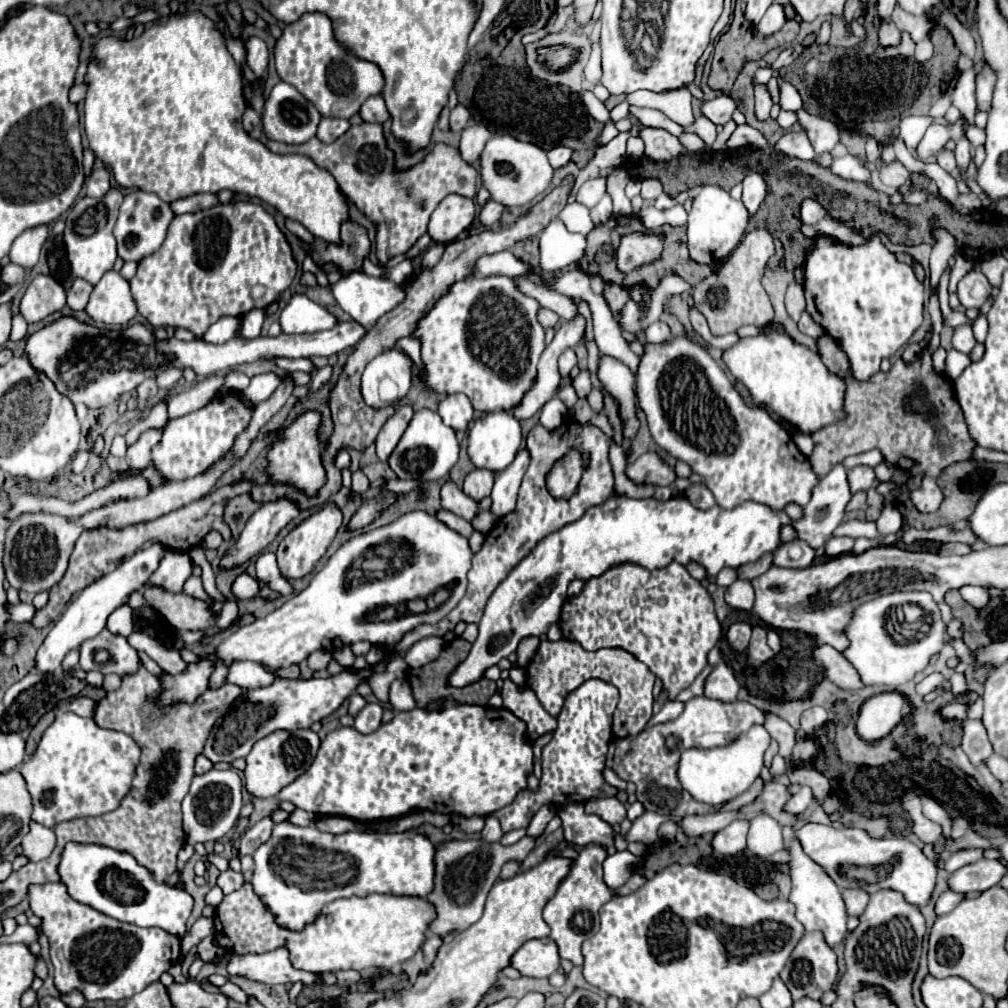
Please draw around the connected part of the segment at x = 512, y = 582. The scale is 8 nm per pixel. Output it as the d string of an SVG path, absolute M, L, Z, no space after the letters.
M610 496L604 504L588 508L588 512L560 530L548 534L544 540L532 548L532 552L512 568L512 572L498 584L496 592L490 596L484 616L478 624L480 634L476 642L472 644L472 650L468 658L456 668L456 672L450 676L452 686L466 686L482 678L484 670L492 664L498 664L502 658L512 654L518 646L518 642L526 636L542 636L548 632L550 624L558 622L560 610L568 590L568 584L576 578L590 580L602 576L606 570L616 568L620 564L638 564L648 570L666 568L670 562L680 562L682 566L690 562L698 562L706 566L708 576L716 576L722 568L740 568L742 564L756 562L762 554L772 552L780 546L780 526L792 524L786 512L772 512L764 504L756 502L744 502L732 510L724 510L720 506L714 506L712 510L700 510L690 504L686 496L676 496L666 502L654 500L654 498L628 498L628 496Z

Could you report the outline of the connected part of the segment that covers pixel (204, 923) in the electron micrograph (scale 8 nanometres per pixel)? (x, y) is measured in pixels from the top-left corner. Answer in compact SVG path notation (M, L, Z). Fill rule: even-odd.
M200 918L196 920L196 924L192 926L192 930L182 938L182 958L180 962L186 958L186 954L206 936L214 934L214 924L212 924L212 918Z

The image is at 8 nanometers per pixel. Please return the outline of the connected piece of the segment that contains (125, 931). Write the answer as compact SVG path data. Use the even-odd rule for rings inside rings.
M60 882L46 884L30 884L28 886L30 910L42 918L42 930L50 938L50 956L54 964L54 984L60 994L70 994L74 990L82 992L86 1000L122 1000L130 998L146 986L158 982L160 974L174 966L180 958L180 938L172 936L162 928L140 928L134 924L126 924L114 920L86 904L72 900Z

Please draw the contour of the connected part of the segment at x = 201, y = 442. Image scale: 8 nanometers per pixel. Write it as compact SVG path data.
M232 392L218 404L210 402L196 412L170 420L162 434L162 442L156 444L152 452L154 468L160 470L168 480L186 480L204 472L204 468L210 468L220 456L224 456L224 452L228 452L234 438L248 426L250 416L252 410L242 404L236 392Z

